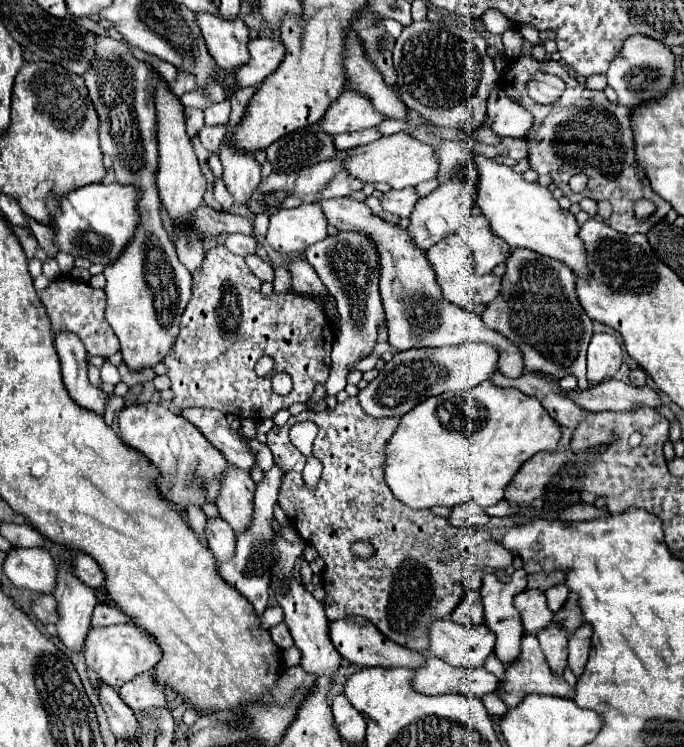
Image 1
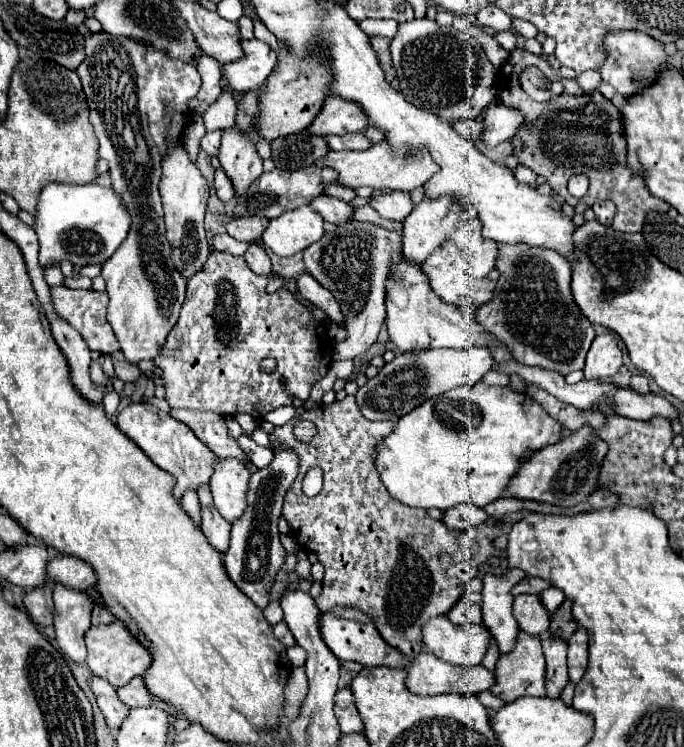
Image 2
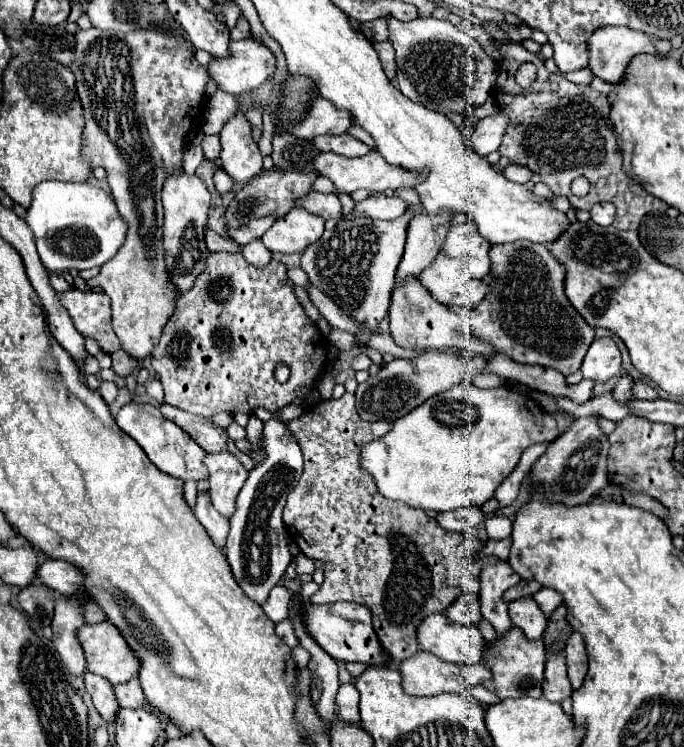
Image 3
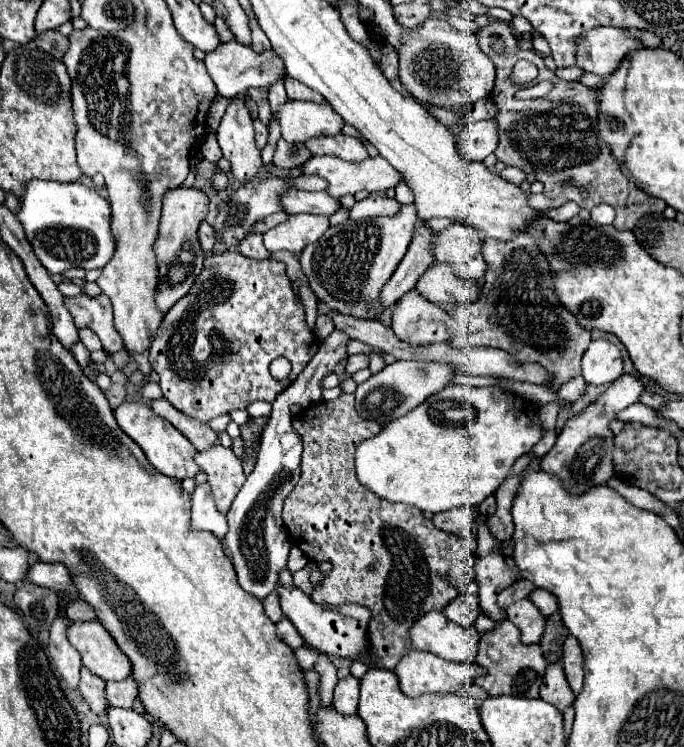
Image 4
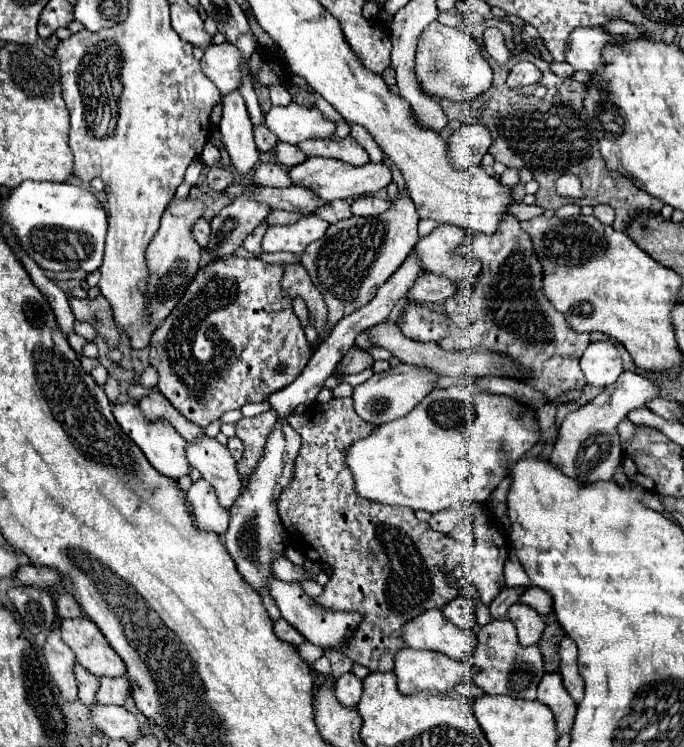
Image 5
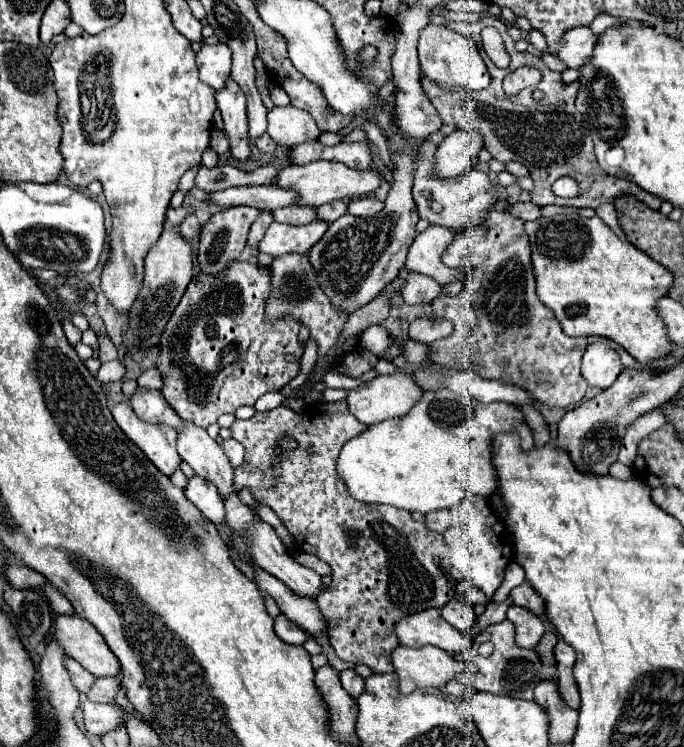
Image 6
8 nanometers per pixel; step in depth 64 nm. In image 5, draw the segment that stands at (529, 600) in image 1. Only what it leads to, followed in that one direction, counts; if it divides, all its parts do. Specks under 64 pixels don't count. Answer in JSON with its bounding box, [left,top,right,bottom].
[508,604,546,646]

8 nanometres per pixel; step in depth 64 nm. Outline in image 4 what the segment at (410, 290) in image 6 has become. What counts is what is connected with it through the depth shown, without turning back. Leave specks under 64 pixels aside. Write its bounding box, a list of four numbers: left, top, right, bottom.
[418,264,480,304]

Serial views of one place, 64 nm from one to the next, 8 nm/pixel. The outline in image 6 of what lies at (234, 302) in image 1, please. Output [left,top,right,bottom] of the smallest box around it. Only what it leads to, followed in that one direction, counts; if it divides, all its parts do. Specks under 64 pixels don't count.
[156,260,300,428]

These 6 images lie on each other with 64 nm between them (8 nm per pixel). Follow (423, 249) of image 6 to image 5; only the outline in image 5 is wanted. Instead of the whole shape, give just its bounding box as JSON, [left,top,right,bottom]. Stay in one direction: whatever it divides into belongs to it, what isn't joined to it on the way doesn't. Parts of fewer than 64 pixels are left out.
[416,224,482,280]

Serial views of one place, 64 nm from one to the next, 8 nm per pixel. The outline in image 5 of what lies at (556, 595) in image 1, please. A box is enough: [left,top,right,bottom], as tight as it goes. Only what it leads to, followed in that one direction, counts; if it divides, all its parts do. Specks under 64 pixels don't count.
[520,586,552,616]

